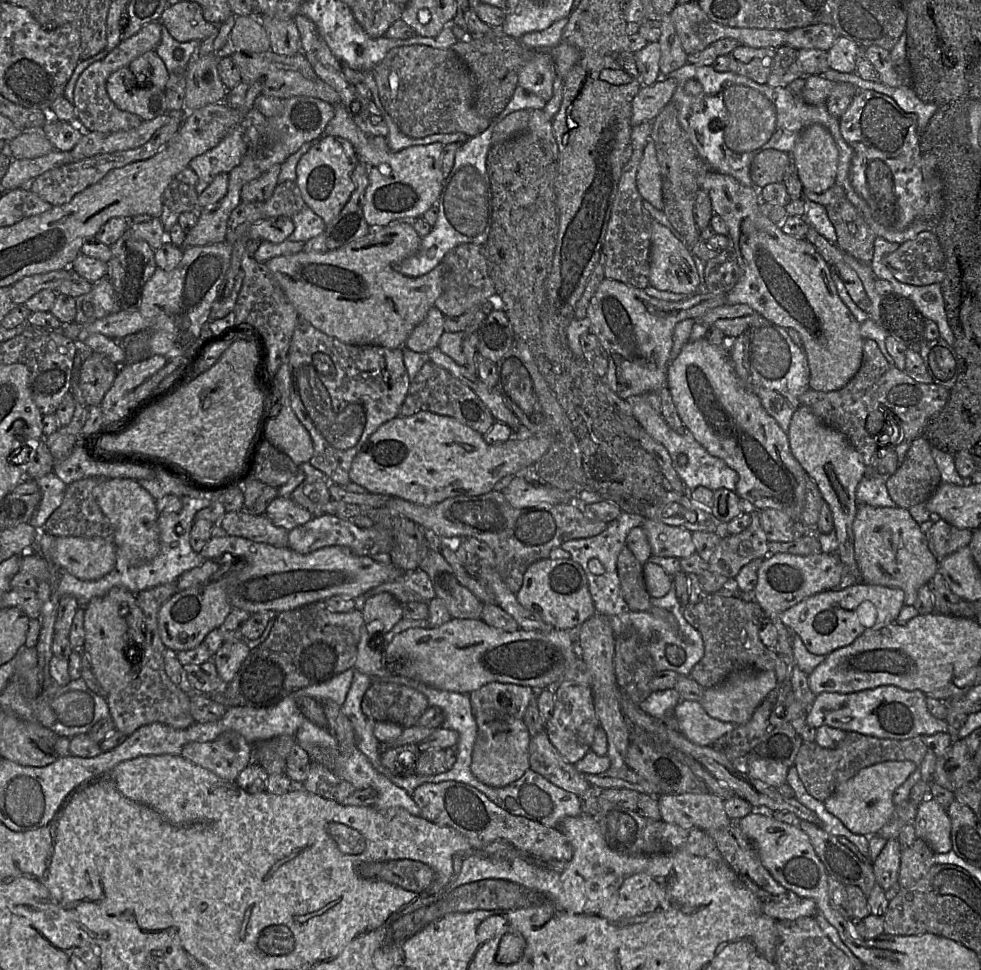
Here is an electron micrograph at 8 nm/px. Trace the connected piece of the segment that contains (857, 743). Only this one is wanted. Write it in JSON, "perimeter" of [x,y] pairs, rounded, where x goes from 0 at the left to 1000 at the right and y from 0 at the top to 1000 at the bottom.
{"perimeter":[[[863,755],[861,761],[850,771],[838,771],[831,765],[820,765],[810,781],[809,791],[823,816],[839,828],[853,810],[872,800],[880,792],[903,785],[930,785],[935,790],[938,789],[946,774],[939,760],[911,763]]]}

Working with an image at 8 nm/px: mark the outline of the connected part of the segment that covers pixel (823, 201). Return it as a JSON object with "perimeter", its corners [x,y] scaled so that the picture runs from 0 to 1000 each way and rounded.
{"perimeter":[[[849,191],[839,199],[820,196],[820,203],[841,213],[853,241],[852,253],[875,269],[886,272],[894,242],[864,206],[860,195]]]}

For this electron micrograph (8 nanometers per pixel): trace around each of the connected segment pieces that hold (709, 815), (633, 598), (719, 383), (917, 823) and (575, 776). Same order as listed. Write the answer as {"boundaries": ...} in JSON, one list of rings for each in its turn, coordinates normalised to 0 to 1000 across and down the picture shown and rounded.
{"boundaries":[[[[675,819],[670,824],[674,845],[680,848],[718,858],[745,849],[738,834],[738,824],[729,819]]],[[[637,562],[629,577],[630,593],[637,620],[645,630],[663,630],[682,643],[691,643],[682,630],[665,625],[664,614],[657,602],[655,582]]],[[[721,348],[701,352],[692,366],[681,376],[680,398],[685,406],[695,436],[725,469],[737,473],[753,491],[750,509],[764,524],[796,526],[811,536],[822,518],[824,488],[805,464],[802,446],[786,430],[774,409],[751,387],[744,368],[743,357],[727,356]]],[[[950,823],[941,824],[935,831],[930,847],[934,863],[943,867],[952,879],[968,877],[968,844],[964,834]]],[[[557,753],[541,759],[539,787],[543,795],[587,820],[603,810],[585,788],[578,786],[570,777],[561,765]]]]}

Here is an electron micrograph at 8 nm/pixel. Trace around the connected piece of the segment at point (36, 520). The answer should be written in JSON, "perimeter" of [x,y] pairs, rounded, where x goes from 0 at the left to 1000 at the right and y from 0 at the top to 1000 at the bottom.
{"perimeter":[[[56,488],[34,495],[40,501],[43,512],[30,540],[44,546],[50,532],[62,521],[68,500]]]}

